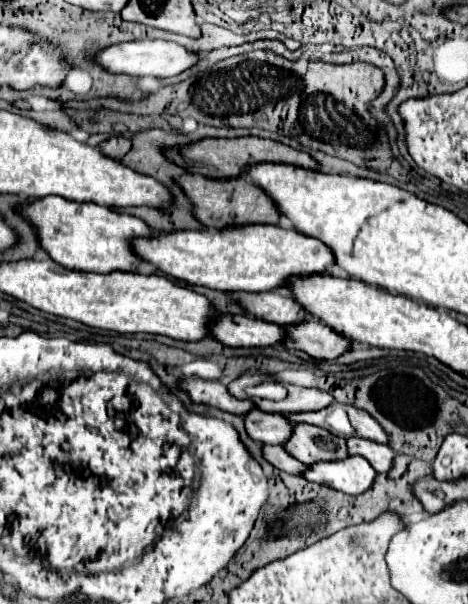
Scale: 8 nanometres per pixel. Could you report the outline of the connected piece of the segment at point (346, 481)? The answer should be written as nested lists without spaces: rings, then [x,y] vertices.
[[[350,455],[342,461],[320,461],[310,465],[310,469],[304,473],[308,481],[328,485],[348,495],[360,495],[370,489],[376,475],[378,473],[372,469],[372,465],[368,465],[368,459],[358,455]]]

